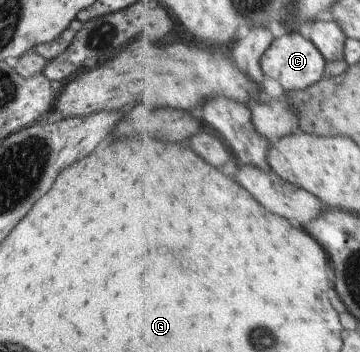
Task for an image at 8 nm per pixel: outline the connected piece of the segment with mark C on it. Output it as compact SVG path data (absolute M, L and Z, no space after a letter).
M286 33L282 37L275 38L270 49L262 57L261 66L266 76L271 77L287 91L308 89L314 83L322 80L326 71L326 58L323 52L316 47L311 38L300 33Z

